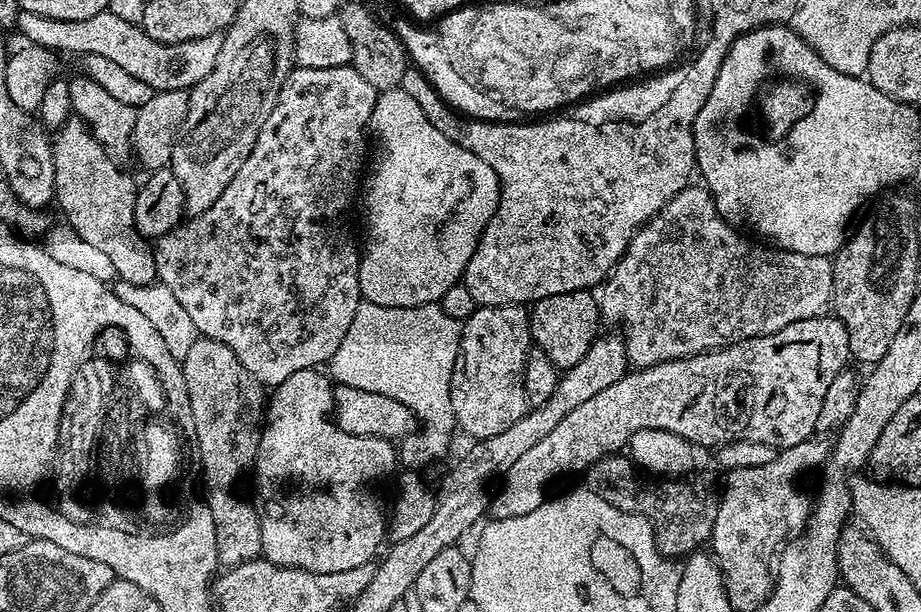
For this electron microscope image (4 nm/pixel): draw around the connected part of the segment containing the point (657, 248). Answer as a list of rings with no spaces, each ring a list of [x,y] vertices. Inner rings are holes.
[[[688,186],[677,195],[669,205],[668,203],[647,224],[639,229],[640,233],[632,240],[628,253],[620,265],[611,269],[607,277],[606,285],[612,291],[612,300],[616,303],[616,312],[620,320],[625,324],[623,337],[627,340],[629,361],[637,369],[648,368],[652,364],[661,364],[664,360],[681,360],[683,356],[696,356],[699,352],[707,352],[722,348],[730,344],[736,344],[740,340],[752,340],[756,336],[765,336],[771,332],[782,330],[794,322],[814,319],[816,316],[825,315],[829,311],[834,300],[834,264],[827,256],[807,256],[806,254],[794,254],[777,250],[772,246],[748,245],[734,229],[729,221],[721,216],[716,208],[716,203],[707,187],[692,188]]]

